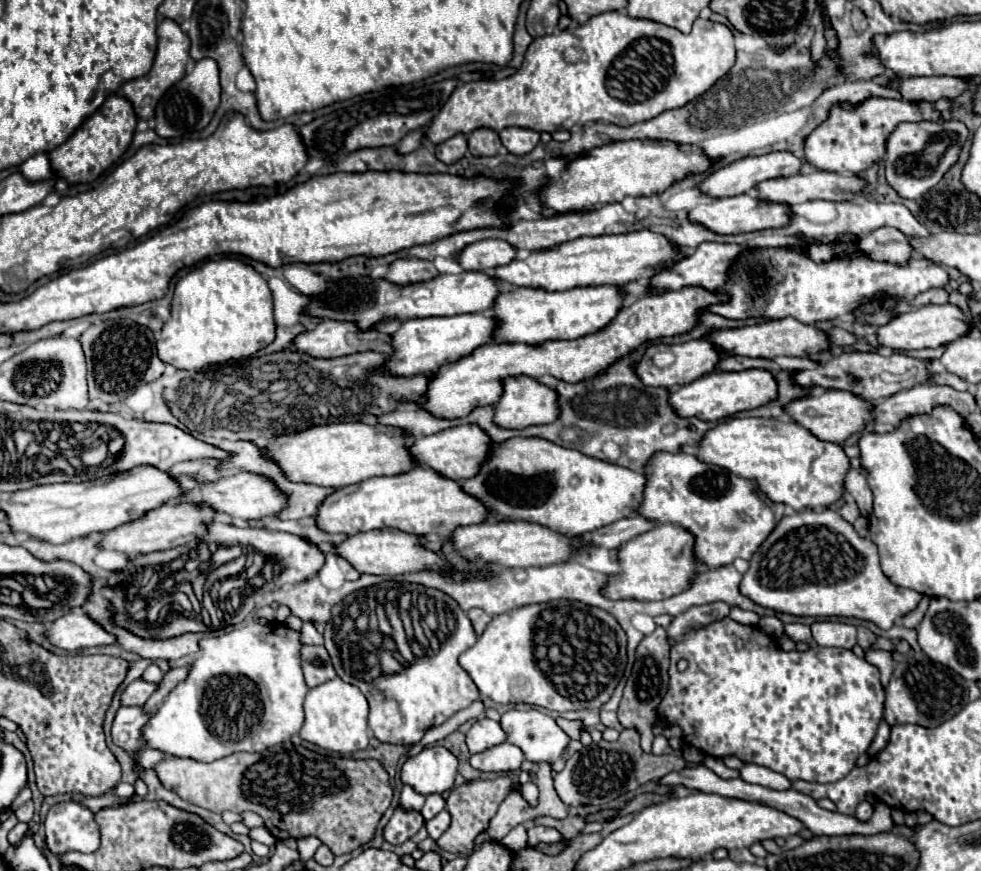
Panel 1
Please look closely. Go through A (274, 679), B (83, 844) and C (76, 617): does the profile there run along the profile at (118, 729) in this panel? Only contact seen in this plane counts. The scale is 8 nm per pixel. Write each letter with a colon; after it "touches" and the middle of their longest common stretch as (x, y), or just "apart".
A: touches (142, 727)
B: apart
C: apart

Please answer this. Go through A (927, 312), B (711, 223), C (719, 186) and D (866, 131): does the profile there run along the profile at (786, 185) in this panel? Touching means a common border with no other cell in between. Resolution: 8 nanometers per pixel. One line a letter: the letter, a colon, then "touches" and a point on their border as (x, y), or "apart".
A: apart
B: touches (768, 201)
C: touches (779, 176)
D: touches (827, 170)

